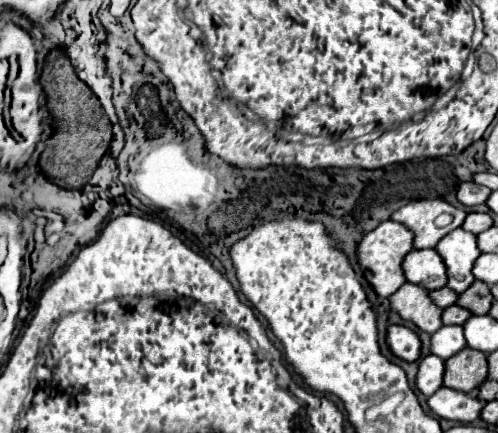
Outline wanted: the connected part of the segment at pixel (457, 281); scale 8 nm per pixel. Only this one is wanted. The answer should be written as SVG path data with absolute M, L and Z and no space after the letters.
M458 228L456 232L450 232L448 236L444 236L444 240L440 240L436 250L440 252L448 268L448 288L456 292L468 290L470 284L476 280L472 274L474 262L482 254L476 236Z

